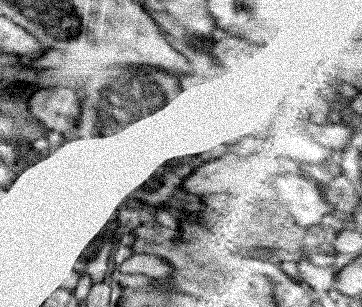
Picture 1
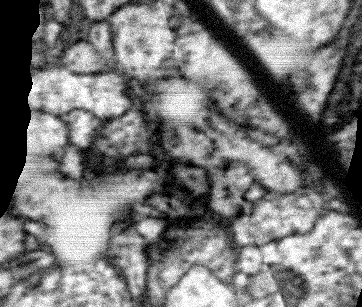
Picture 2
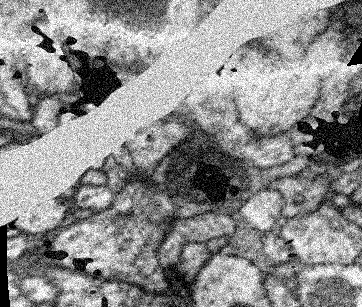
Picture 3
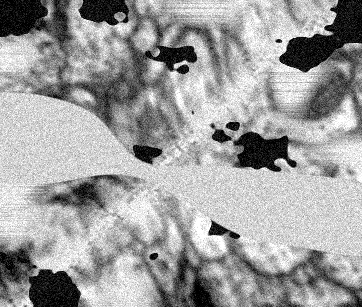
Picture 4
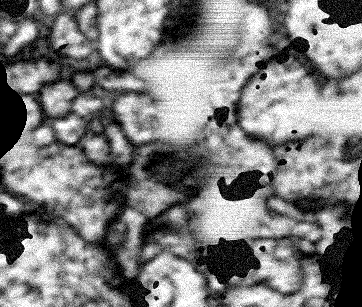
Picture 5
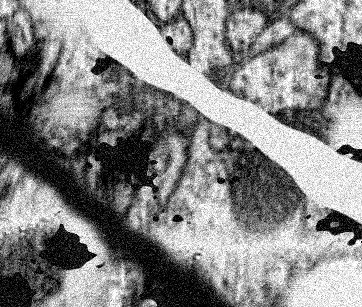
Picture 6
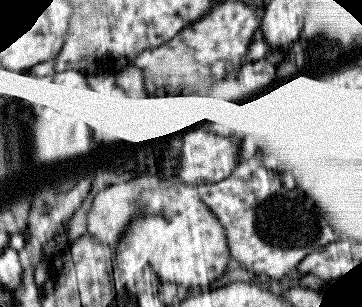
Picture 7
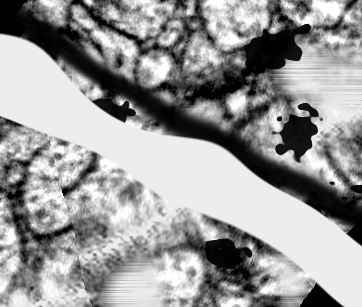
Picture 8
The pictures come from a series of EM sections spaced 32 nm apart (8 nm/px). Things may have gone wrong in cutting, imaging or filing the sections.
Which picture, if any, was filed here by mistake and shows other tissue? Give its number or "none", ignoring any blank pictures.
1

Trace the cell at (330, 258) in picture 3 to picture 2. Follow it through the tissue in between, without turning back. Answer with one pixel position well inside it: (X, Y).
(295, 215)

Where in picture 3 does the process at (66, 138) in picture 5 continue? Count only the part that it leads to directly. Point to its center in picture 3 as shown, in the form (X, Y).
(99, 198)

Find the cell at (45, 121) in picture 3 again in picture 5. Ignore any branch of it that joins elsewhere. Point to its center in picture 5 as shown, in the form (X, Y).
(56, 98)

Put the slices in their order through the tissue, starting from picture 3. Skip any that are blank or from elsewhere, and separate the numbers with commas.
3, 7, 4, 5, 8, 6, 2

